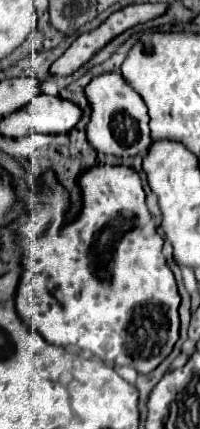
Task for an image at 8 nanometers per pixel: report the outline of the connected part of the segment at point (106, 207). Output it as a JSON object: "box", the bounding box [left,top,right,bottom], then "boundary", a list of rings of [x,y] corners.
{"box":[16,168,180,374],"boundary":[[[90,168],[80,178],[80,186],[84,194],[80,218],[58,234],[40,236],[26,252],[24,276],[16,292],[16,310],[50,344],[76,346],[108,364],[132,366],[138,374],[150,374],[172,352],[180,328],[180,296],[162,256],[164,240],[146,210],[140,176],[132,168]]]}

